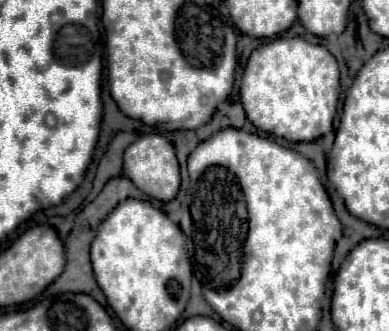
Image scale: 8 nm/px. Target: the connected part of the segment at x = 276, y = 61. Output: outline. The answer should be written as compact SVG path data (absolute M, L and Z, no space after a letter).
M302 37L274 39L252 51L240 85L240 101L246 117L260 131L290 143L314 141L332 131L340 95L338 77L338 63L326 47L312 45Z

